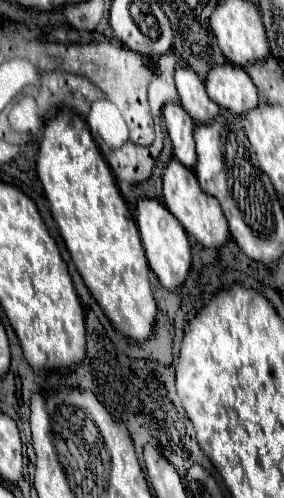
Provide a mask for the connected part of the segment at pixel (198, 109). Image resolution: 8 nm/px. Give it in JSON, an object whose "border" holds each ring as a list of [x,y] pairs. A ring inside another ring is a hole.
{"border":[[[180,64],[176,68],[176,88],[180,104],[196,122],[210,122],[220,114],[220,106],[210,100],[204,80],[190,66]]]}

